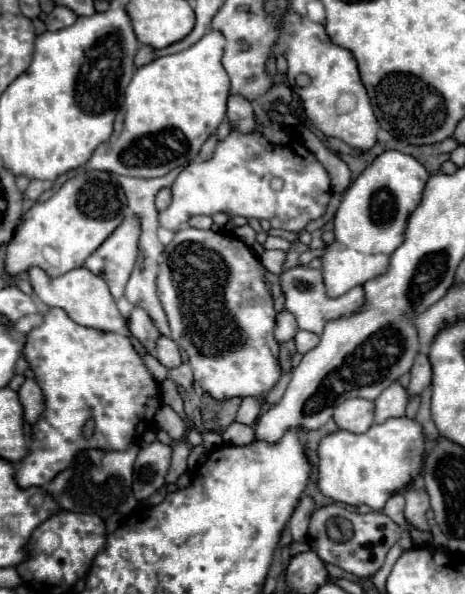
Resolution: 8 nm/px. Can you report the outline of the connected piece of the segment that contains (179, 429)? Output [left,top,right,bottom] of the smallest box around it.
[156,405,186,439]

